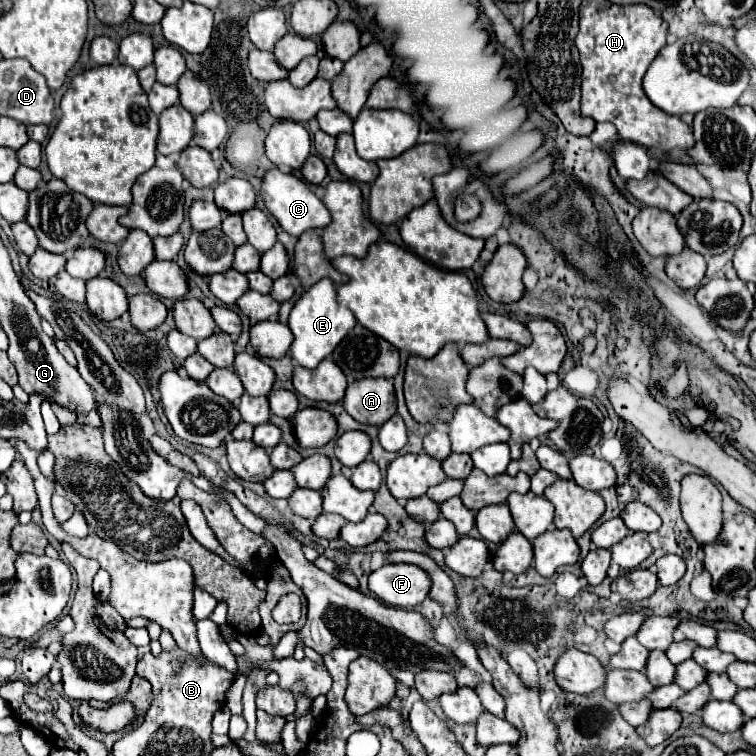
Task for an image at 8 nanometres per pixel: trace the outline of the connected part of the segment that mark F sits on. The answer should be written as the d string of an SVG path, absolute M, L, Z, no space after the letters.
M385 564L369 576L369 590L389 606L413 608L429 594L429 576L413 564Z

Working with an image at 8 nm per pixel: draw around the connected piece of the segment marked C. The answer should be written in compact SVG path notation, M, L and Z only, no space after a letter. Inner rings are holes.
M271 168L265 172L263 182L261 182L261 198L267 206L267 210L273 214L273 218L281 224L281 228L285 232L289 232L291 236L301 236L305 230L311 228L323 228L325 224L331 222L331 214L329 210L323 206L323 202L307 188L307 184L293 176L293 174L285 174L279 168Z

